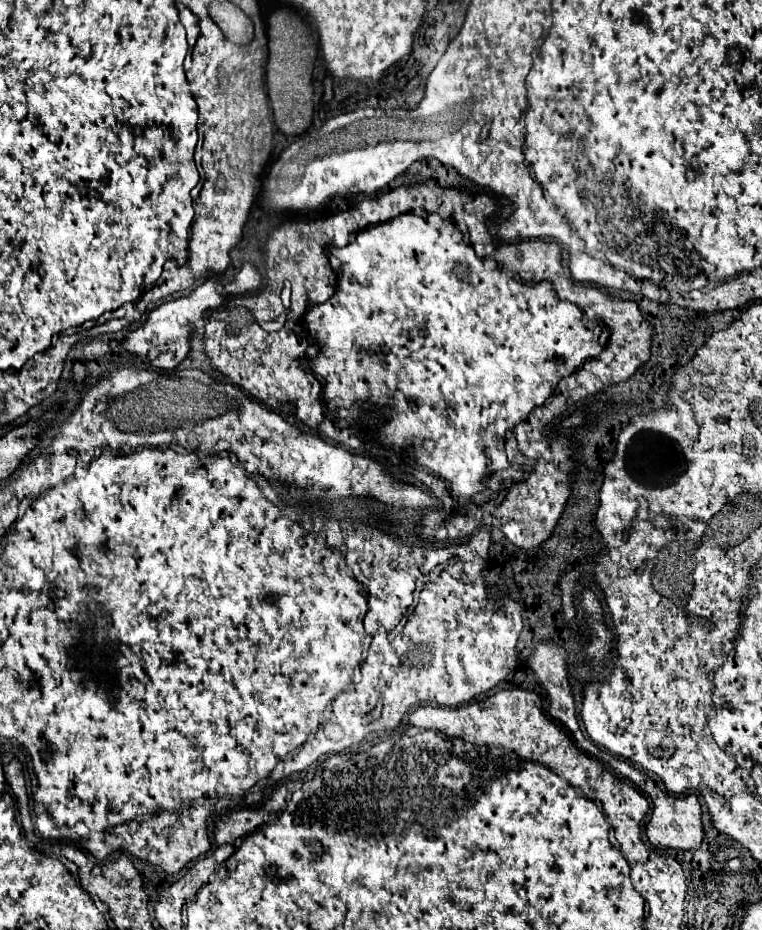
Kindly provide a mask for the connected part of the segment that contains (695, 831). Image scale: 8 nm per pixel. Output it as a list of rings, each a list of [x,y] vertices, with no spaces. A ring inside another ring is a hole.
[[[661,790],[661,802],[653,802],[651,816],[645,824],[645,834],[647,840],[657,848],[657,850],[691,850],[699,848],[703,840],[703,824],[701,824],[701,804],[695,794],[685,794],[685,796],[673,796],[669,792],[663,794]]]

